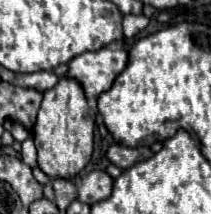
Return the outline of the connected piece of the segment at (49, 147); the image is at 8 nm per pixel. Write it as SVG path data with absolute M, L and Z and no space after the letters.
M62 77L50 91L44 93L42 107L34 125L34 143L38 149L38 167L50 179L76 179L92 155L96 113L90 109L80 83Z

